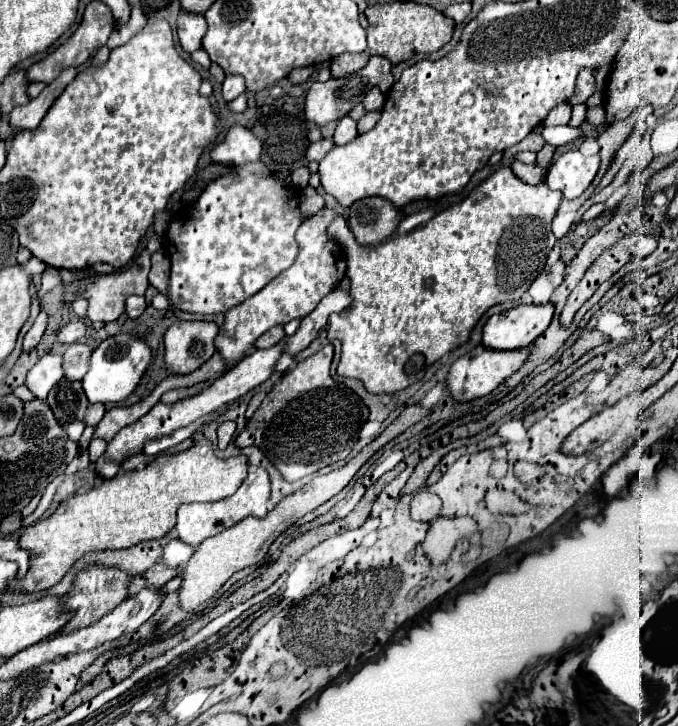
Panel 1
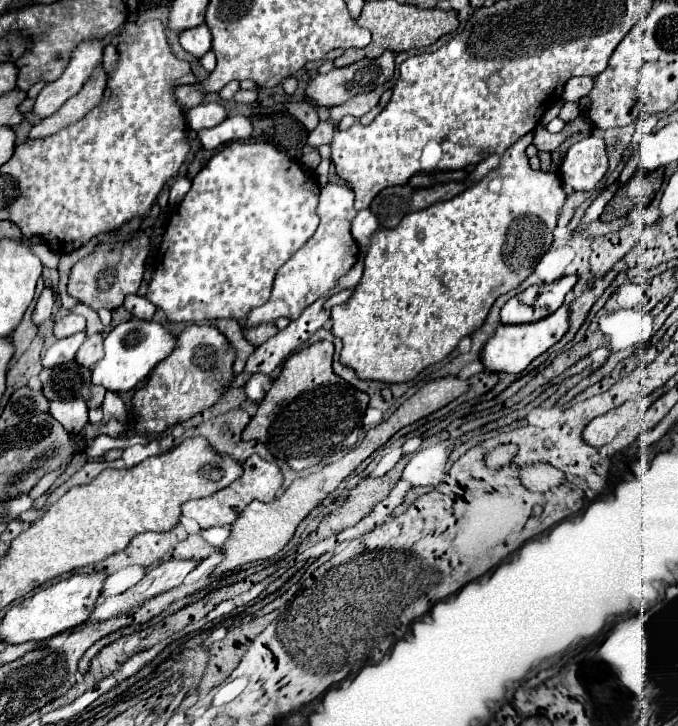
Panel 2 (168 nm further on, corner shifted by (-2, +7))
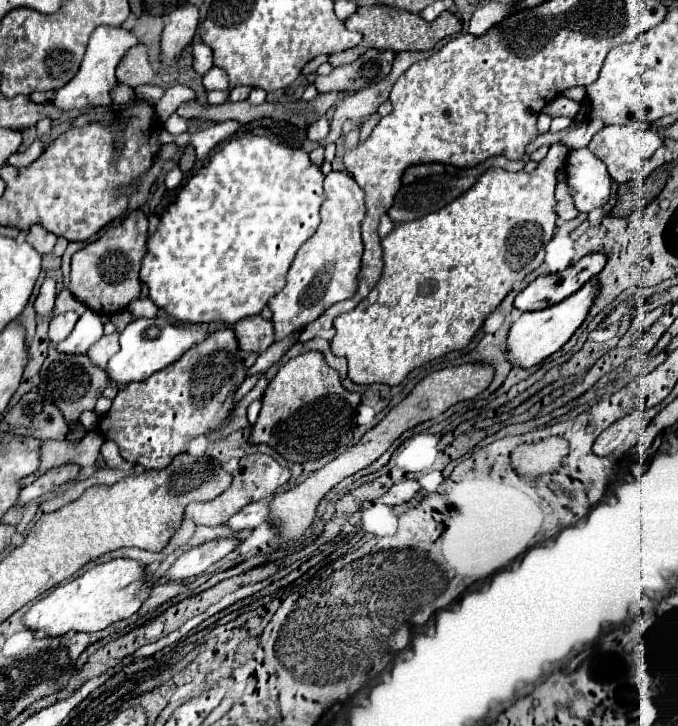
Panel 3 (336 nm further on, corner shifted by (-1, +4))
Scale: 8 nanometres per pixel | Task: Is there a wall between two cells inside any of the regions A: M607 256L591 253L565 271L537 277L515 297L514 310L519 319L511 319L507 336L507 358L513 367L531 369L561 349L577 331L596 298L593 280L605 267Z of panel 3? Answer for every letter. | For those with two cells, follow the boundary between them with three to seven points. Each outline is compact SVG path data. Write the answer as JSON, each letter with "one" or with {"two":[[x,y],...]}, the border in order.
{"A":{"two":[[592,279],[587,280],[576,291],[559,302],[540,310],[520,311],[518,313]]}}

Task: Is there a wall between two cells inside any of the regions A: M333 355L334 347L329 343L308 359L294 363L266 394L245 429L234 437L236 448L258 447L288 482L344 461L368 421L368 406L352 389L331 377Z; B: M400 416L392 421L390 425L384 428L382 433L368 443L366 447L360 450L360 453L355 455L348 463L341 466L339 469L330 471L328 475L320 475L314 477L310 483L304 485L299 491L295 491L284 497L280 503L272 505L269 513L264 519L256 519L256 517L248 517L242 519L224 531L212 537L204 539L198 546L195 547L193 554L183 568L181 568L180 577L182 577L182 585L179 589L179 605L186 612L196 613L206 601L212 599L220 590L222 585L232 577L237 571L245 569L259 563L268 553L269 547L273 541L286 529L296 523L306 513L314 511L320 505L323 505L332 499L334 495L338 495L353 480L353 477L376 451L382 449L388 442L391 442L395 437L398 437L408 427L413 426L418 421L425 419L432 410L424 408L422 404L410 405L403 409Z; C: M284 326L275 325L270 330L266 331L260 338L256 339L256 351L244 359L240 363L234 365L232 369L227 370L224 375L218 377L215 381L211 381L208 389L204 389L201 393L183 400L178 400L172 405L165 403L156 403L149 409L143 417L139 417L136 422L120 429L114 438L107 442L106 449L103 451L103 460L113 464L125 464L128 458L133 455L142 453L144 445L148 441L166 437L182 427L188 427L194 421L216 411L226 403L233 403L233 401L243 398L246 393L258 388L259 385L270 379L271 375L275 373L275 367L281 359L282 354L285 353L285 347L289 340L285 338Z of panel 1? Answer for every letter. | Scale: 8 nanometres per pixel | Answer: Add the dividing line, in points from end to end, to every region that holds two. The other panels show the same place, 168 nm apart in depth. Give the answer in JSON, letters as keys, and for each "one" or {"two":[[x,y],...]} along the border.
{"A":"one","B":"one","C":{"two":[[284,338],[266,348],[256,348]]}}

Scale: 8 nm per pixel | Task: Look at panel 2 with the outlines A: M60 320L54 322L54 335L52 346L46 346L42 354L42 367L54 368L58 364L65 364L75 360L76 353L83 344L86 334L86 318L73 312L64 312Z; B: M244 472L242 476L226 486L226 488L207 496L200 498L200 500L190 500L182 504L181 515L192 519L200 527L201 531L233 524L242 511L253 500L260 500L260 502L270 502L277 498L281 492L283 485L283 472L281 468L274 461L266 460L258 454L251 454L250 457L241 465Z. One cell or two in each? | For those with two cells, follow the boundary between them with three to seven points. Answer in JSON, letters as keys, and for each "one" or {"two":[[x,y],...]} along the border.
{"A":{"two":[[85,329],[69,335],[54,339]]},"B":"one"}

